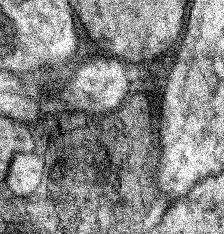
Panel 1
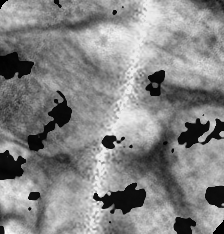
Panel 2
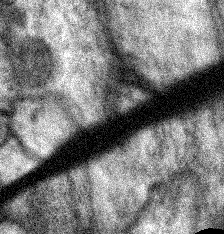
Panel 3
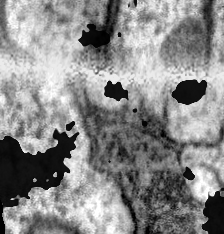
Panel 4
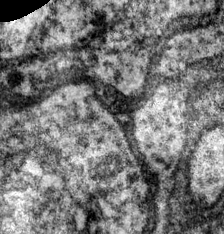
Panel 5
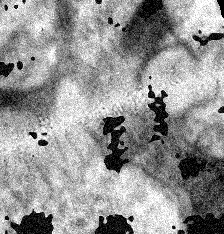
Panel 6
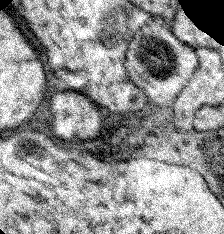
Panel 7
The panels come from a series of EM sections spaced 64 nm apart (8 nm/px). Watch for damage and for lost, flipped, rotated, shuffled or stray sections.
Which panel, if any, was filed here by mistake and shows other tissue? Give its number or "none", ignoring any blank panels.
5

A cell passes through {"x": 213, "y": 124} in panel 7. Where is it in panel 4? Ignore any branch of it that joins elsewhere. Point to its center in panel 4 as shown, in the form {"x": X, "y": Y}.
{"x": 204, "y": 188}

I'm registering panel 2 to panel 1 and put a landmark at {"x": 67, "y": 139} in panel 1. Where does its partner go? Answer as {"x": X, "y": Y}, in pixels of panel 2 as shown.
{"x": 66, "y": 149}

